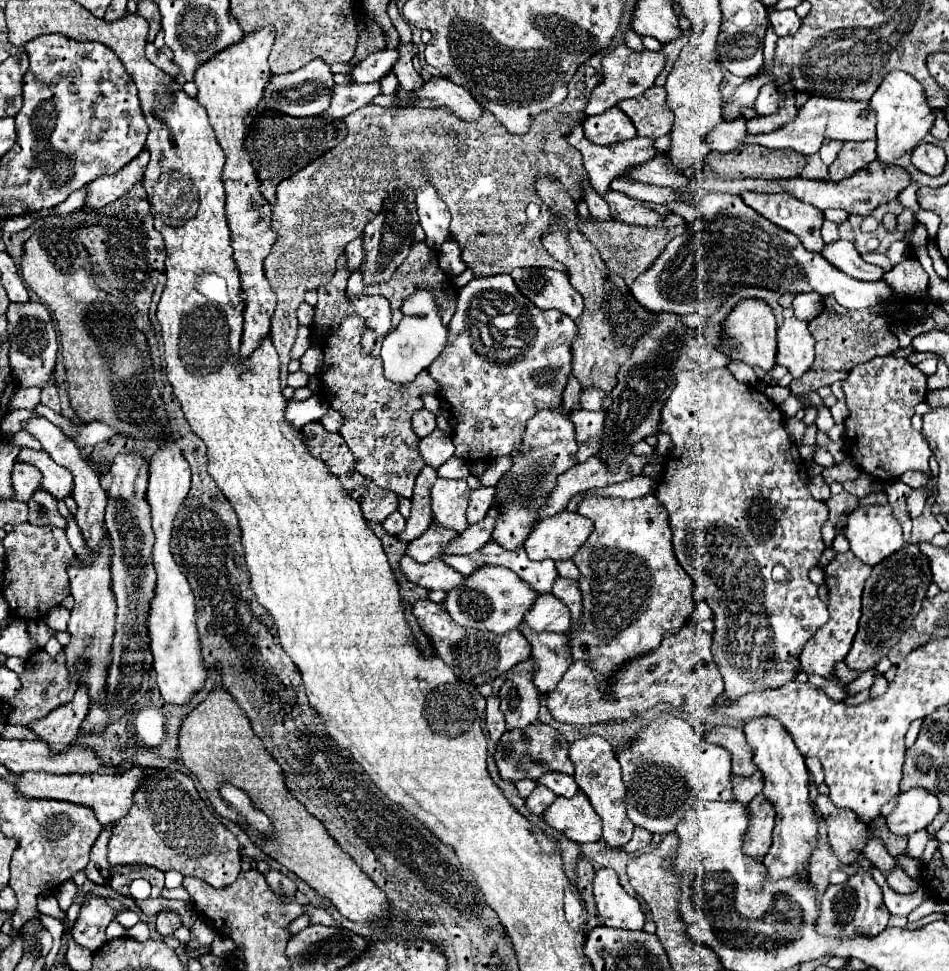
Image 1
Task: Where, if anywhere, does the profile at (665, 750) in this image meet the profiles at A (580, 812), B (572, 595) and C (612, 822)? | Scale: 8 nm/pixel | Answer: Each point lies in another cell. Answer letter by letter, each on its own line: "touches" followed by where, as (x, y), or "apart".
A: apart
B: apart
C: touches (624, 788)

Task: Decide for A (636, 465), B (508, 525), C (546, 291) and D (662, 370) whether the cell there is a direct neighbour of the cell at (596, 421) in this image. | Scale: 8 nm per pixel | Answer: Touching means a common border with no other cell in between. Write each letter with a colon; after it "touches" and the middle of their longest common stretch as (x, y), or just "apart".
A: touches (586, 459)
B: touches (575, 436)
C: apart
D: touches (601, 433)

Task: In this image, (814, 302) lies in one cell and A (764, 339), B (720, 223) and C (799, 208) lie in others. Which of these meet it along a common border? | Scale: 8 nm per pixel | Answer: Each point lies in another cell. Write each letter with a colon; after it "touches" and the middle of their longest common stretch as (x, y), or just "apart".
A: apart
B: touches (810, 291)
C: apart

